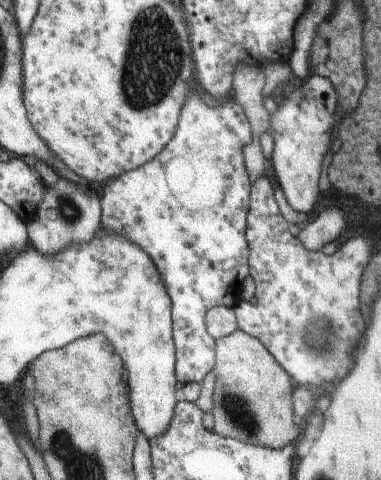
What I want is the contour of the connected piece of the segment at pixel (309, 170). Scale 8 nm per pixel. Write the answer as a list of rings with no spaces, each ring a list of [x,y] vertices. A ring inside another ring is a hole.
[[[319,75],[309,76],[297,90],[286,88],[285,99],[269,114],[267,133],[273,138],[273,150],[267,162],[270,174],[281,188],[287,204],[297,212],[311,212],[317,200],[317,180],[321,160],[329,150],[329,132],[337,120],[335,94],[331,84]]]

